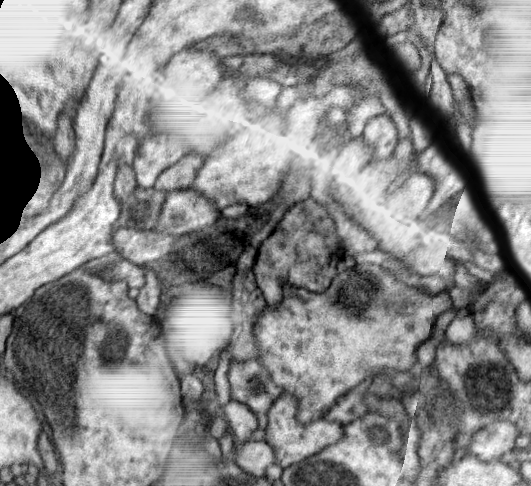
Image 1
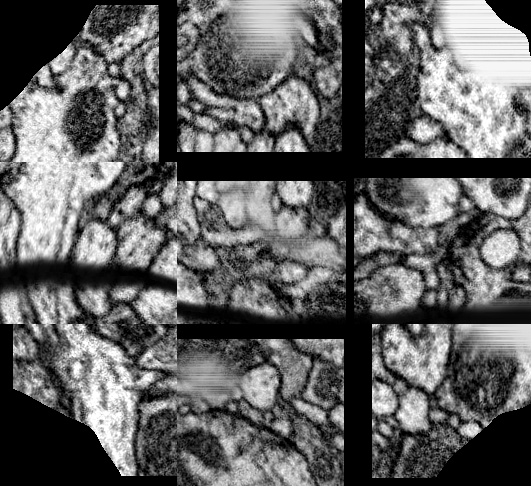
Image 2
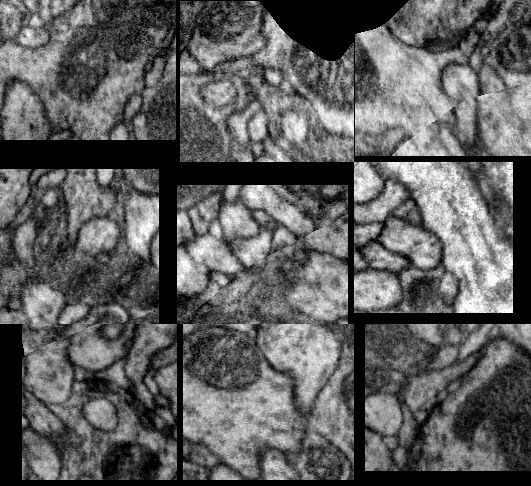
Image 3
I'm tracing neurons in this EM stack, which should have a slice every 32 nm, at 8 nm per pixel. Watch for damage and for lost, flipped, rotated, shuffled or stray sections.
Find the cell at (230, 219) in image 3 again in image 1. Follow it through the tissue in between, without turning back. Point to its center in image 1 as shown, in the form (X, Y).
(379, 133)

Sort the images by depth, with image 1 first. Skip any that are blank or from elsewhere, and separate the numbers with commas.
1, 2, 3

